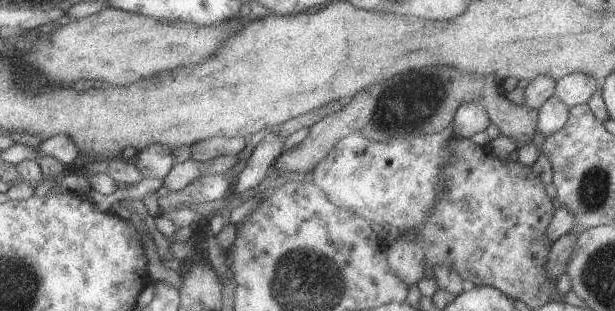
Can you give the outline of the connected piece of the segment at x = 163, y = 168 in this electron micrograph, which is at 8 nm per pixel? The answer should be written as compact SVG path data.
M152 144L138 152L136 165L150 179L164 179L176 165L172 148L162 144Z

